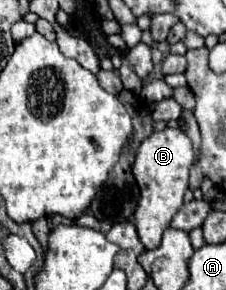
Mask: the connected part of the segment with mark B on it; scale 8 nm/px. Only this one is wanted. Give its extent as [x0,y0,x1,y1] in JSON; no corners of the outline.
[133,129,193,249]

